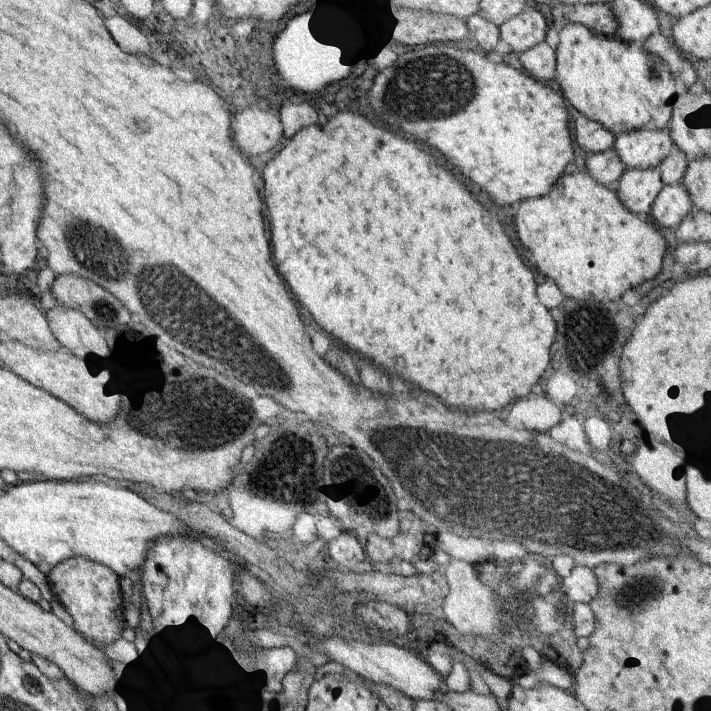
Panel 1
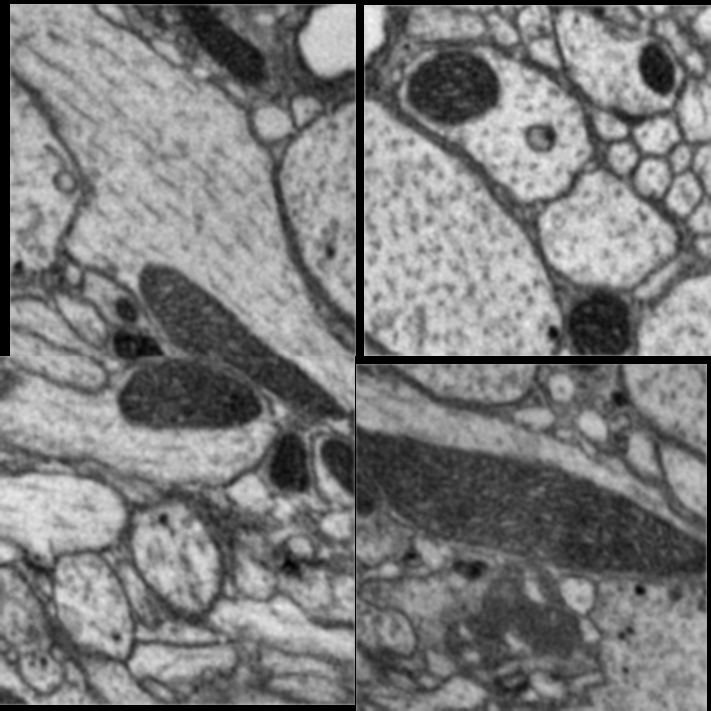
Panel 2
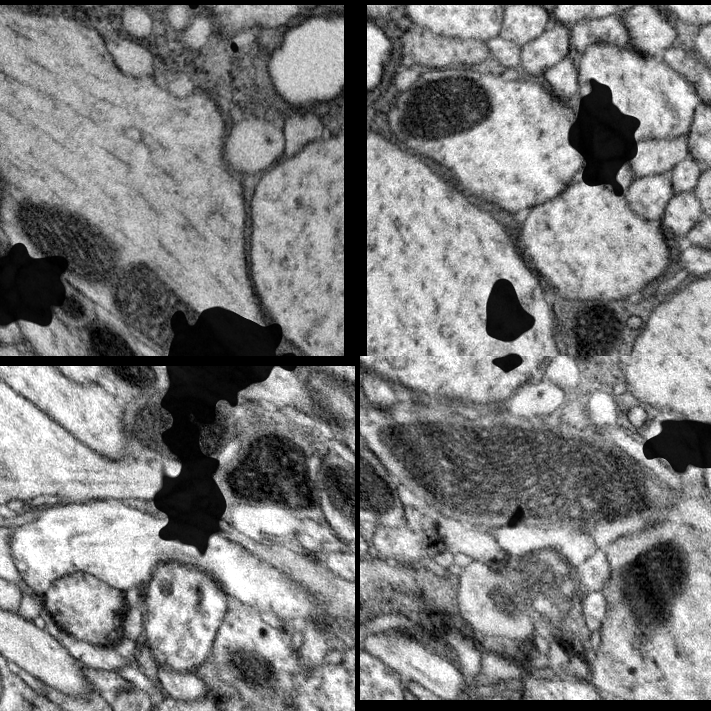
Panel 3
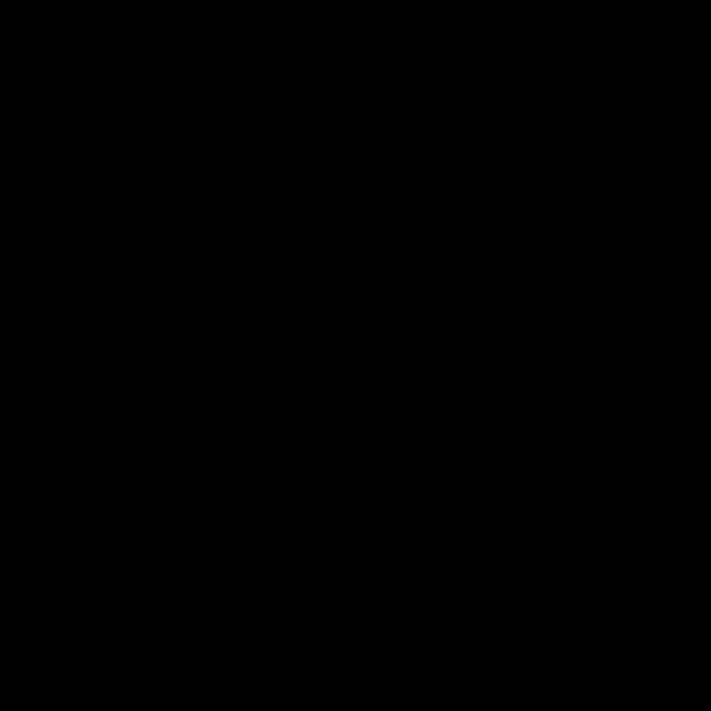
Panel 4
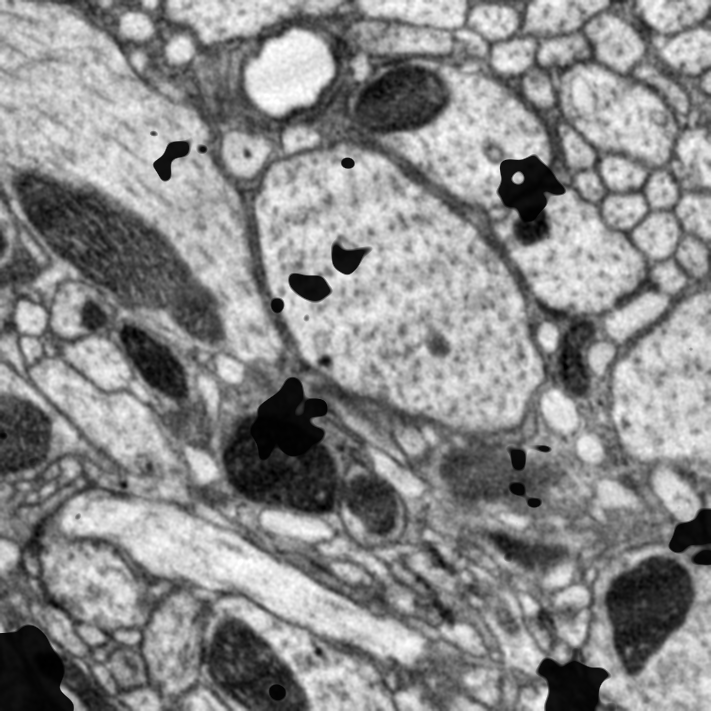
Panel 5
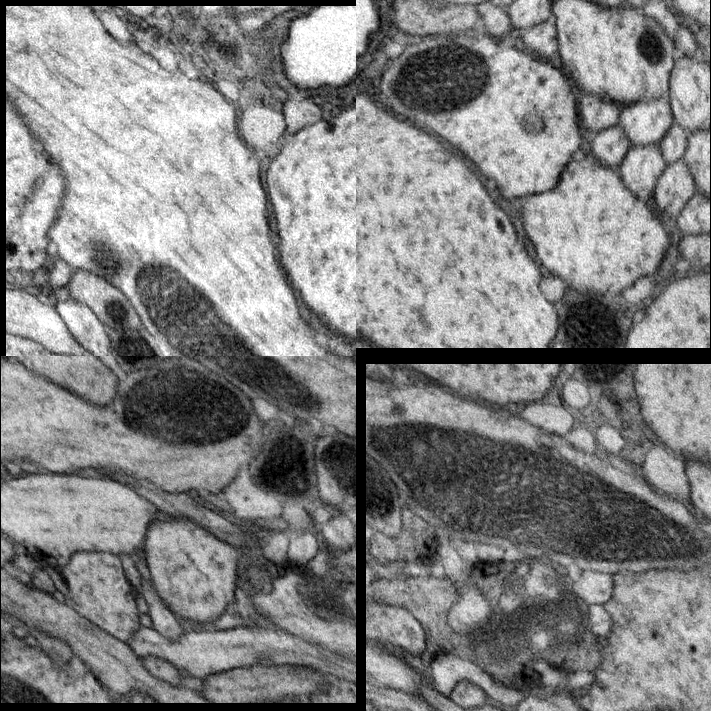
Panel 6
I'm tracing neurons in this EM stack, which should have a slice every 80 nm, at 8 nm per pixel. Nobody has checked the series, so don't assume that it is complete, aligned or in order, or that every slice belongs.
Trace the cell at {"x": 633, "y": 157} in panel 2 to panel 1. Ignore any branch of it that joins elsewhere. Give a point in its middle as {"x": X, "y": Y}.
{"x": 606, "y": 168}

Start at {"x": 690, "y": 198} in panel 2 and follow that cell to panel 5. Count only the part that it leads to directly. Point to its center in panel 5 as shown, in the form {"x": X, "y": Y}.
{"x": 658, "y": 236}

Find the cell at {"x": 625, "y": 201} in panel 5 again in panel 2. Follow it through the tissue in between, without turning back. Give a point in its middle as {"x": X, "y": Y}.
{"x": 652, "y": 178}

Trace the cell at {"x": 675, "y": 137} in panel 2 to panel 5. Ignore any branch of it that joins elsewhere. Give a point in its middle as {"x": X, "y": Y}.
{"x": 620, "y": 175}

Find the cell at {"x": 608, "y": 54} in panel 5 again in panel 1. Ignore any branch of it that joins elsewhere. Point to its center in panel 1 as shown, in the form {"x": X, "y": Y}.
{"x": 636, "y": 21}

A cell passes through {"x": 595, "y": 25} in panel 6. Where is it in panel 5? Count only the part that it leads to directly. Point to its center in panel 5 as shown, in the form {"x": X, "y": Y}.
{"x": 618, "y": 115}

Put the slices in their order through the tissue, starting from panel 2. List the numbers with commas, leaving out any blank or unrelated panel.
2, 6, 1, 3, 5

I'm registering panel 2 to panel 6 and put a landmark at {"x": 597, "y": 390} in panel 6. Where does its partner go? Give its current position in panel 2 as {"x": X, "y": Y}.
{"x": 581, "y": 383}

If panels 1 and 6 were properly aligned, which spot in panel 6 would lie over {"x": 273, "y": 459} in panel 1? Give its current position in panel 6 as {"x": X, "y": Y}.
{"x": 268, "y": 458}

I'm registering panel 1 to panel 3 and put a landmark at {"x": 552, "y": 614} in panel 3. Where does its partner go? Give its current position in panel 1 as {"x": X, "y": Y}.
{"x": 540, "y": 623}

